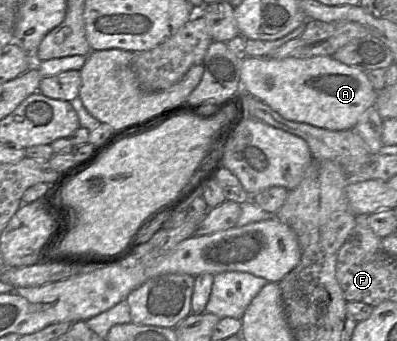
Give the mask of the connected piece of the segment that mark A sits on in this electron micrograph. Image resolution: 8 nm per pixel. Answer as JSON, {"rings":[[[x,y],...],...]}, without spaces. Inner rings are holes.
{"rings":[[[246,56],[241,62],[240,81],[243,91],[268,105],[283,118],[332,131],[353,129],[362,113],[374,106],[377,96],[366,72],[343,64],[332,56],[306,59]]]}

